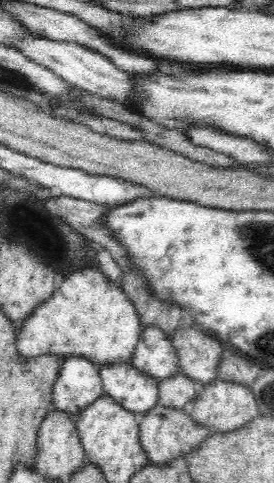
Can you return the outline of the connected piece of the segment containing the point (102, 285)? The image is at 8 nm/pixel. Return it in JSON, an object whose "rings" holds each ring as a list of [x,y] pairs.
{"rings":[[[82,269],[68,275],[61,287],[55,289],[54,293],[26,318],[18,333],[16,345],[22,357],[38,357],[38,353],[50,353],[62,361],[71,355],[81,355],[93,362],[99,371],[103,365],[110,363],[130,363],[141,332],[137,310],[126,293],[122,293],[114,283],[108,283],[100,271]]]}

